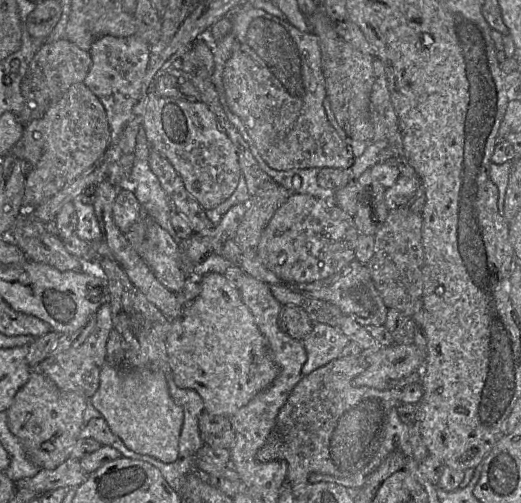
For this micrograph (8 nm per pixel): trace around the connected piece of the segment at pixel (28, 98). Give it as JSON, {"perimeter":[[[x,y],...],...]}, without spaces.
{"perimeter":[[[62,39],[54,42],[44,42],[32,58],[25,76],[21,82],[23,98],[19,121],[24,129],[32,121],[42,118],[74,84],[82,83],[92,65],[89,52],[81,50],[76,45]]]}

